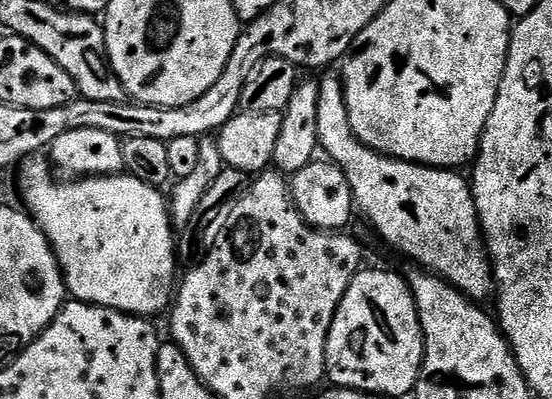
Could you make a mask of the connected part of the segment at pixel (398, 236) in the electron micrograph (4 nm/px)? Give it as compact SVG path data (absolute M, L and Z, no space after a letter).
M325 73L321 79L321 90L319 96L318 106L318 136L320 137L320 150L325 154L327 161L333 162L338 168L342 168L342 172L346 176L346 180L350 184L352 189L352 200L357 211L360 210L368 217L368 222L374 229L380 233L380 238L384 242L389 242L394 249L400 254L405 254L408 258L413 258L417 267L423 268L433 274L439 275L440 278L445 280L456 290L462 291L467 298L472 299L473 302L480 304L485 300L483 298L491 299L494 294L494 275L492 273L492 260L488 256L488 245L484 242L484 231L480 229L480 217L476 211L476 201L472 195L472 188L467 177L464 178L463 173L457 172L452 168L441 168L438 166L419 166L416 162L407 162L406 160L398 160L397 158L391 158L389 154L379 154L378 151L372 150L369 146L364 146L359 140L358 136L352 134L350 128L350 116L348 115L348 109L346 108L346 96L344 95L344 84L339 77L336 78L332 74Z

